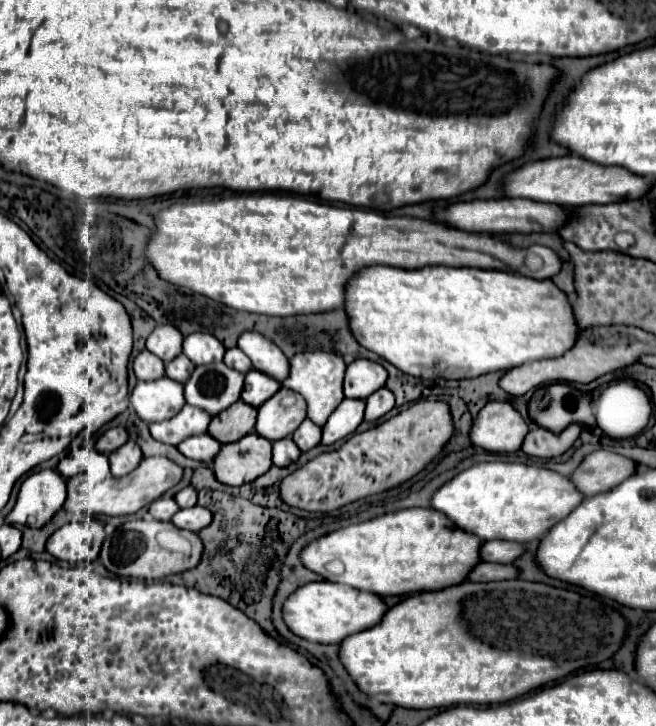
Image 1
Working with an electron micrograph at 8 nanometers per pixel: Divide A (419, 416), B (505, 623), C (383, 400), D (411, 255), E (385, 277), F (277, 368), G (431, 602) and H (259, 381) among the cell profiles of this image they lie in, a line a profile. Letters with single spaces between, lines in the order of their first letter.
A
B G
C
D
E
F
H

